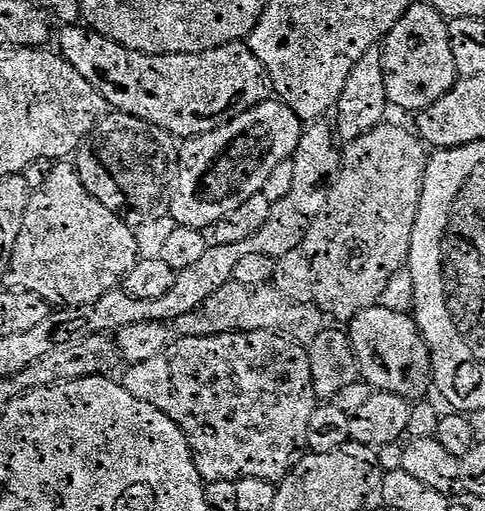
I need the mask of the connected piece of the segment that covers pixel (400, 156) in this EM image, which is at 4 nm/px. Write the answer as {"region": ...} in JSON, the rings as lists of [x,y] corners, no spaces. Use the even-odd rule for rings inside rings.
{"region":[[[384,122],[346,145],[343,169],[331,187],[325,210],[321,210],[303,240],[303,248],[311,259],[315,275],[314,303],[323,311],[324,317],[350,322],[367,308],[376,307],[391,280],[404,271],[411,250],[413,226],[419,217],[423,175],[429,159],[422,139],[412,129],[411,132],[399,124]]]}

